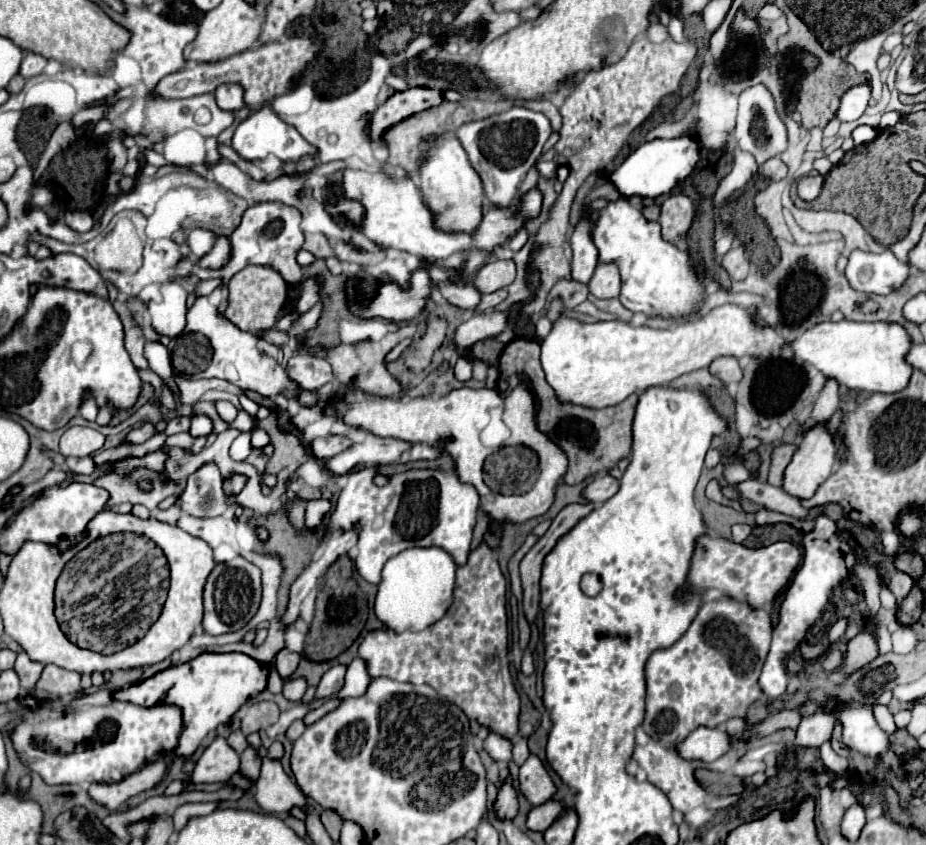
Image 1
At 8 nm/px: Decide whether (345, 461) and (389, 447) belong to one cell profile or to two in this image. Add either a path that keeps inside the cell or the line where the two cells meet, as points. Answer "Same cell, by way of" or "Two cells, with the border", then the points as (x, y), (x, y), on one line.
Same cell, by way of (367, 451)

